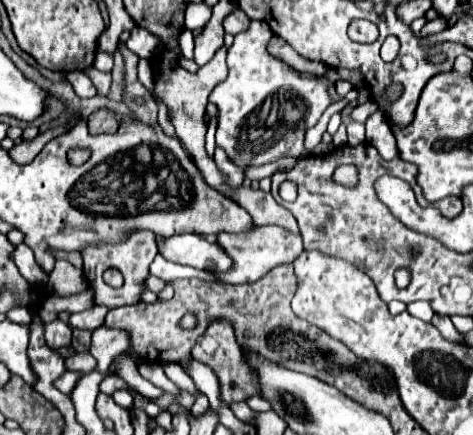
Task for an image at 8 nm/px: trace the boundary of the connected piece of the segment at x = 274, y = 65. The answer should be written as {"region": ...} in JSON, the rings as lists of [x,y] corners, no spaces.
{"region":[[[257,20],[251,22],[249,30],[237,34],[227,54],[229,76],[209,96],[209,102],[219,108],[217,146],[221,146],[241,168],[249,164],[261,166],[283,156],[307,156],[303,146],[305,132],[313,128],[321,114],[333,104],[329,86],[335,86],[339,80],[355,80],[355,86],[365,84],[361,72],[337,72],[337,68],[327,68],[325,74],[329,74],[329,80],[299,76],[293,66],[267,52],[271,36],[269,24]]]}

